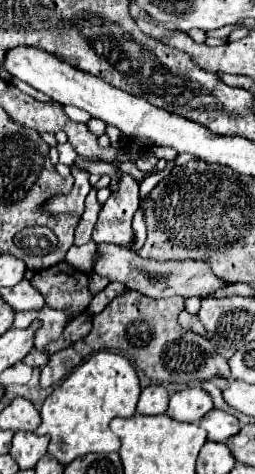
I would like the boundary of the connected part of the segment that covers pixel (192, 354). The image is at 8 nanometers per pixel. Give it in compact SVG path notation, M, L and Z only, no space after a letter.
M126 289L122 295L114 297L102 313L92 317L92 331L84 339L56 351L50 357L48 365L42 367L42 371L40 371L40 385L44 389L50 387L50 385L56 385L58 381L62 381L70 373L70 369L80 365L88 355L92 355L96 351L104 351L104 349L124 351L132 357L136 355L138 369L142 369L152 381L158 381L158 383L180 383L180 385L184 385L184 383L190 383L190 381L204 381L204 379L212 379L212 377L220 377L220 375L230 377L230 367L224 363L224 359L216 359L218 355L216 355L210 339L206 339L202 335L196 335L196 333L190 333L190 331L180 327L178 313L182 309L184 309L184 297L168 297L168 299L162 299L162 301L154 301L152 297L142 297L142 293L134 293L134 289Z

